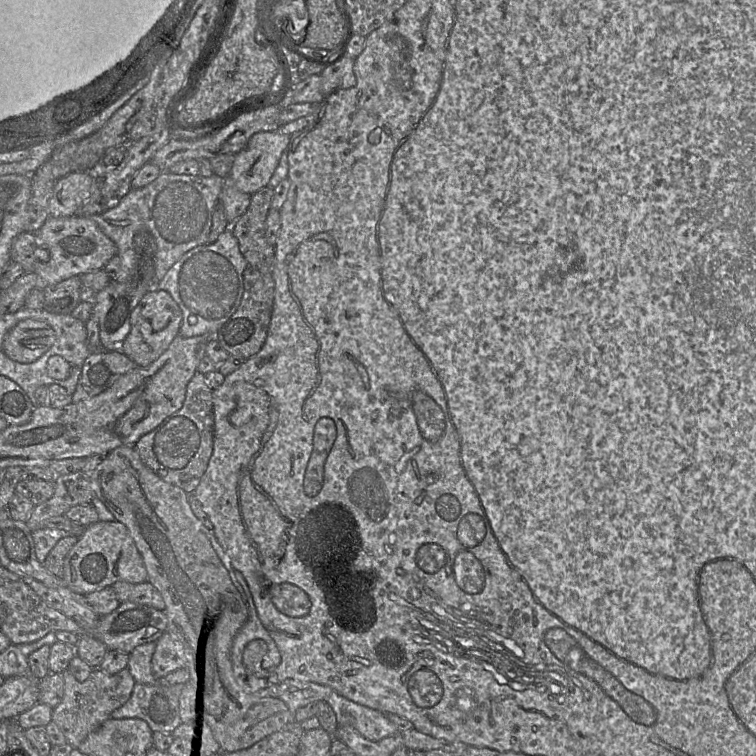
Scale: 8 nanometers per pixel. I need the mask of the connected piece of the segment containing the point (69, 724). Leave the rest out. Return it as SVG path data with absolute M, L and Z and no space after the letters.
M67 668L62 673L64 695L61 702L53 708L52 721L60 728L73 749L77 749L89 733L96 730L110 718L113 711L124 705L130 698L135 680L125 668L116 674L107 674L101 669L93 669L83 682L75 679Z

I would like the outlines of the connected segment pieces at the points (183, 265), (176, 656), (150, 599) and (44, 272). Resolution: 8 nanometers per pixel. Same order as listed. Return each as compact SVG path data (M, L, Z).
M227 229L215 242L186 252L168 270L155 288L168 292L179 305L183 314L179 336L214 336L218 332L240 305L244 292L243 275L247 266L248 262L240 252L238 240Z
M165 632L155 642L155 651L151 657L151 669L156 679L182 669L185 665L185 650L181 643Z
M118 581L112 585L120 603L134 602L163 611L164 600L159 591L149 582L130 583Z
M74 215L53 218L49 216L35 234L38 247L46 248L50 254L47 262L36 261L35 273L41 278L41 286L37 288L44 289L46 286L57 284L68 278L101 270L112 257L117 255L115 243L89 217Z

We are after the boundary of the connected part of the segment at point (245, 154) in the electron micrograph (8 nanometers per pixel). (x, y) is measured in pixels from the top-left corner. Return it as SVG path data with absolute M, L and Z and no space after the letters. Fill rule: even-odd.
M279 131L255 133L246 147L234 156L227 179L241 192L256 193L267 186L289 141L290 135Z

